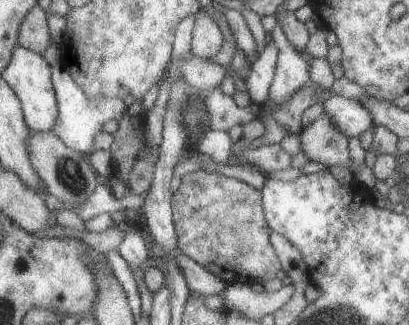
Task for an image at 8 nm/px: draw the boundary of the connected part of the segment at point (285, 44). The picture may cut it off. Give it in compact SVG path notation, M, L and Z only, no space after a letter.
M278 22L270 37L279 50L275 77L269 88L270 101L276 104L289 101L293 94L306 85L310 78L310 62L286 36L285 30Z

